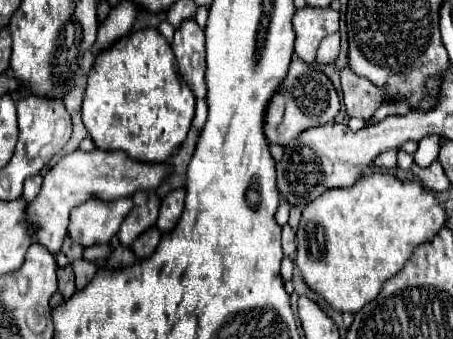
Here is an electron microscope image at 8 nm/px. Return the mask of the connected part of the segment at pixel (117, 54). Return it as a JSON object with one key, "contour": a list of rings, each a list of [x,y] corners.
{"contour":[[[147,28],[133,32],[97,56],[85,90],[83,124],[99,150],[121,150],[143,162],[165,162],[187,138],[193,116],[195,96],[187,84],[181,82],[171,46],[157,30]]]}

